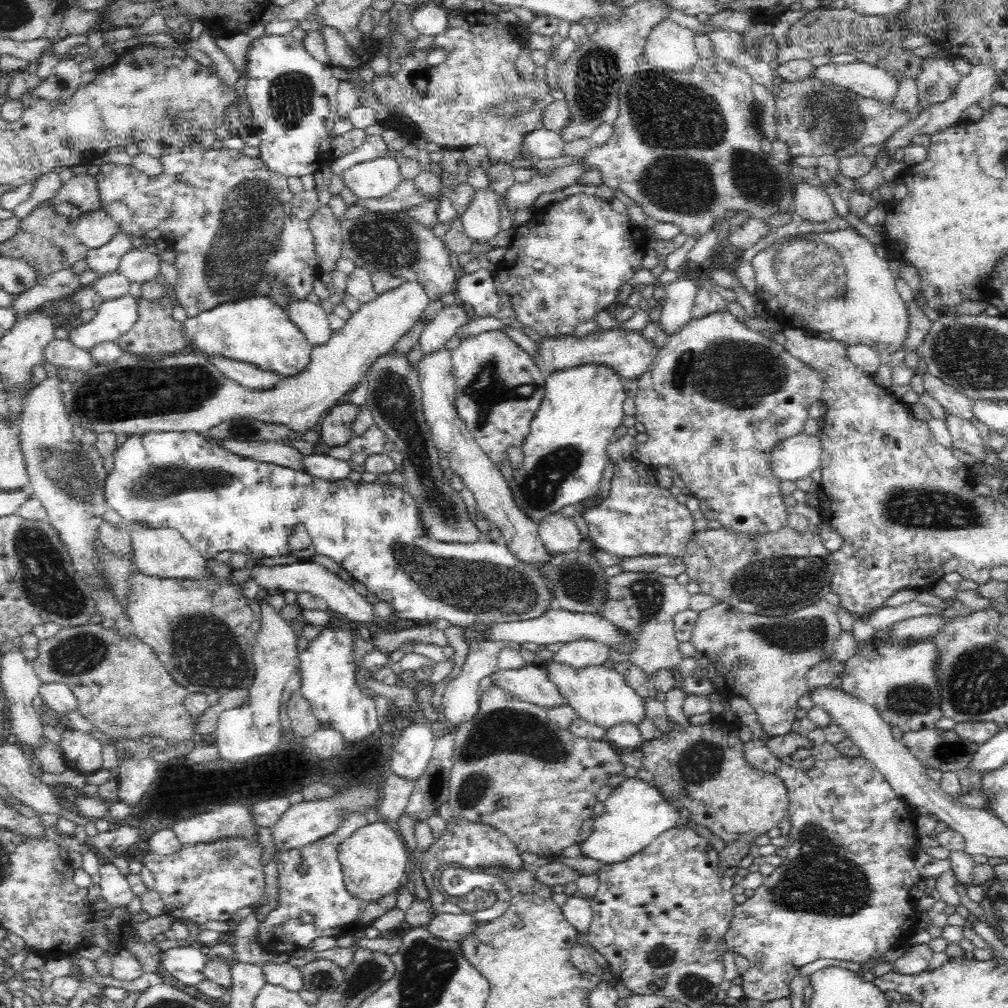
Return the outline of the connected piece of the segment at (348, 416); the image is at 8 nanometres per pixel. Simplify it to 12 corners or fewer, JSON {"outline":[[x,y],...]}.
{"outline":[[345,401],[320,422],[322,440],[331,447],[353,436],[357,406]]}

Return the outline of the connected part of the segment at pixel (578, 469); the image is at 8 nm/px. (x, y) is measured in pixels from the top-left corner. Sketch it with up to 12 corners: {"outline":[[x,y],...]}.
{"outline":[[545,378],[507,481],[536,524],[598,494],[623,380]]}

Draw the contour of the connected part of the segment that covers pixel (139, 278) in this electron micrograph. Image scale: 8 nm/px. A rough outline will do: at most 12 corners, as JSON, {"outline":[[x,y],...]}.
{"outline":[[132,248],[118,267],[130,282],[160,274],[160,255]]}

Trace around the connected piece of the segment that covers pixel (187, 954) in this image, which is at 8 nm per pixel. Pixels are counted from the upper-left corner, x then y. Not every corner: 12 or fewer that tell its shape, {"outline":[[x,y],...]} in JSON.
{"outline":[[199,947],[164,952],[160,969],[178,987],[195,991],[208,957]]}

